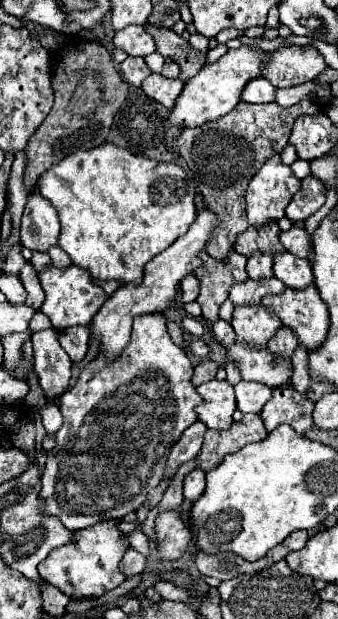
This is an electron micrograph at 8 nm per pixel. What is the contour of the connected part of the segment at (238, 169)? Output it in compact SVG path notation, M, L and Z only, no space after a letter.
M302 100L296 106L282 108L280 104L250 104L240 101L226 116L206 122L196 128L184 128L178 138L178 152L186 160L202 200L210 212L216 212L218 226L208 238L206 252L218 260L224 260L232 250L232 240L238 232L248 228L244 192L254 172L274 154L280 154L288 144L294 120L302 114L314 114L322 110L322 104Z

